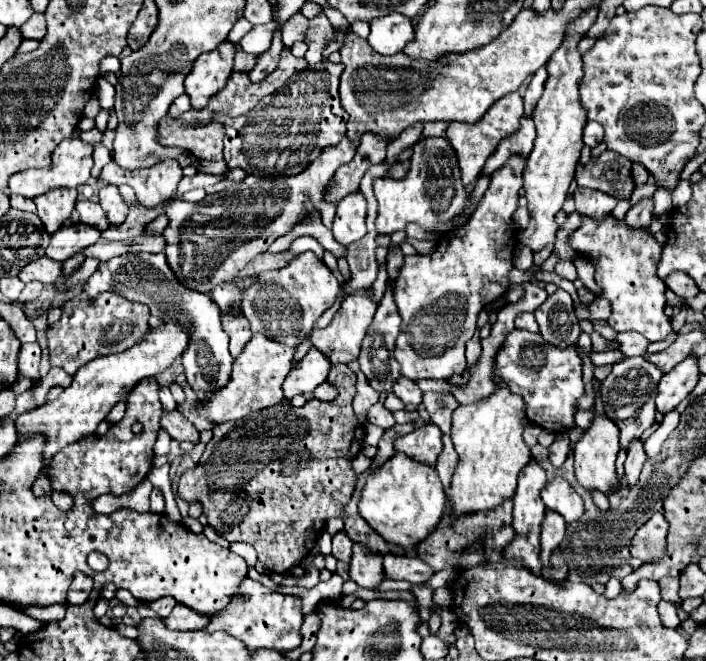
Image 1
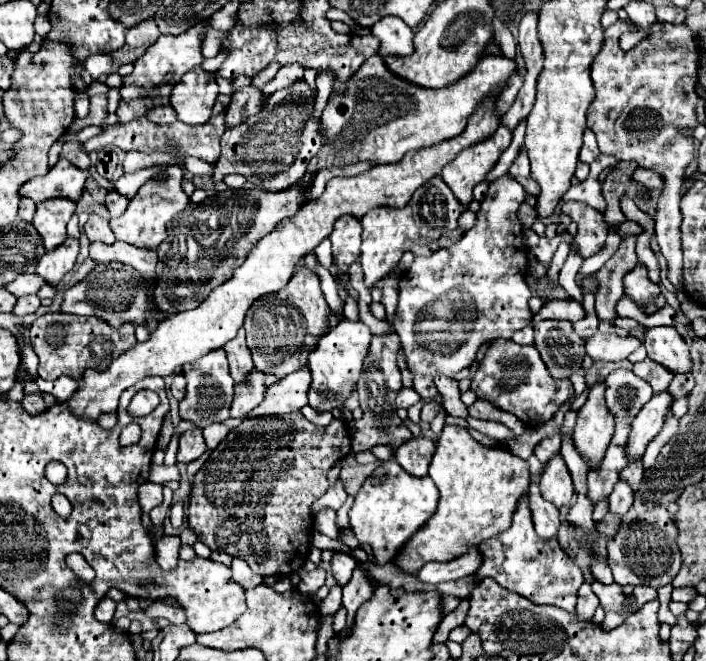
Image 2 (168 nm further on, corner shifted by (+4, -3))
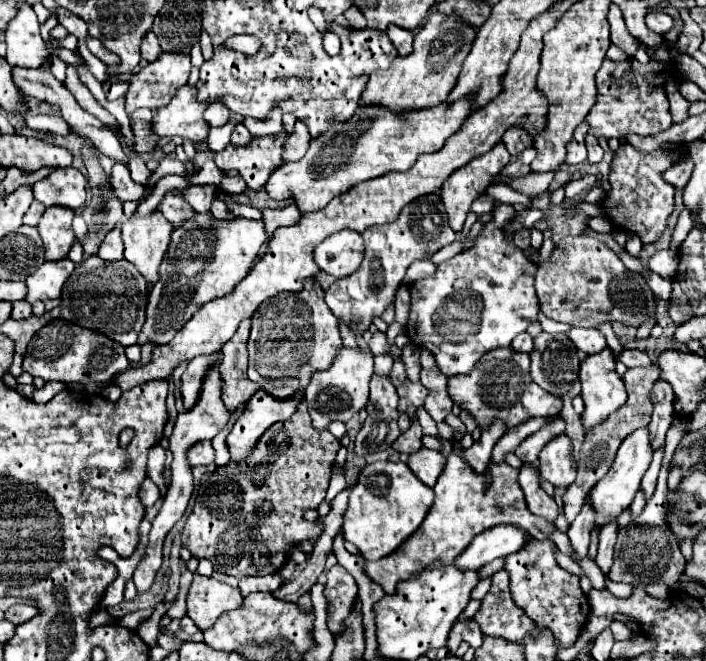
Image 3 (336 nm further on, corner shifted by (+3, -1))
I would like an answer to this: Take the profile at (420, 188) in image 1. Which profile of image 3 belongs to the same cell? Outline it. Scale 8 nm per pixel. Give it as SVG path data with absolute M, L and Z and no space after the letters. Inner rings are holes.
M425 195L403 207L399 217L393 223L377 225L377 229L367 229L363 233L365 239L365 259L361 269L353 273L353 277L345 277L335 281L325 291L325 303L333 311L337 319L341 319L357 337L361 337L371 325L373 317L381 317L381 313L395 303L395 293L403 283L407 267L417 259L429 259L439 249L451 245L455 241L453 229L449 229L445 207L441 205L439 195Z

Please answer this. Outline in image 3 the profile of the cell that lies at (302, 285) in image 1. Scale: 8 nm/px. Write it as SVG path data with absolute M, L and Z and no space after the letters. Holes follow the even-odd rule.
M307 281L305 289L295 295L295 303L263 303L253 315L251 337L247 343L249 349L249 379L259 383L265 393L275 399L291 399L297 393L305 393L313 373L325 371L331 367L335 355L339 353L343 341L339 333L337 319L333 317L331 309L325 305L321 285Z

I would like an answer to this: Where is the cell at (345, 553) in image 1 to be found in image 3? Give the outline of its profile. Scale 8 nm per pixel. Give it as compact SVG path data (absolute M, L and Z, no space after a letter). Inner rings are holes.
M335 565L327 571L325 599L327 599L327 629L333 635L339 635L347 629L345 619L349 617L357 599L357 583L353 575L341 565Z

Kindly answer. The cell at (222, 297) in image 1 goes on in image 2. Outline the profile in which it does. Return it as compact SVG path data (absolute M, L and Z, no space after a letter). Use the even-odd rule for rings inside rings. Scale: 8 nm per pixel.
M492 99L492 103L488 103L488 107L482 107L480 111L476 111L476 115L472 115L472 119L468 121L468 127L464 129L464 133L458 137L446 139L446 141L436 143L432 147L408 151L408 155L404 155L404 159L400 163L376 165L370 171L356 175L356 177L330 179L320 197L304 203L304 207L296 215L284 219L282 223L276 225L276 229L272 233L262 237L260 243L256 245L256 249L250 251L248 259L240 267L236 267L232 279L228 279L226 283L212 289L212 293L196 309L180 311L180 313L170 315L164 321L160 321L148 341L136 343L132 349L124 351L116 361L112 361L112 365L106 371L86 369L84 375L78 379L78 389L66 401L72 415L76 415L78 419L84 419L84 421L96 421L102 413L116 413L118 399L120 399L122 391L132 387L136 381L140 381L148 375L166 377L166 375L174 373L178 367L182 367L186 363L194 363L196 359L200 359L208 351L212 351L216 347L224 347L224 343L228 343L230 339L236 337L236 331L242 327L244 315L246 315L248 307L252 305L252 301L266 295L266 293L284 289L286 283L294 275L294 267L296 267L298 259L306 253L312 253L316 249L316 245L332 233L332 225L340 215L350 213L360 219L372 207L380 207L380 205L404 207L404 203L408 203L408 197L412 197L412 191L416 191L416 187L428 183L428 179L432 179L432 175L440 175L444 163L452 161L452 157L456 157L464 147L470 147L470 145L490 137L498 127L498 117L494 115L494 105L496 105L496 99Z

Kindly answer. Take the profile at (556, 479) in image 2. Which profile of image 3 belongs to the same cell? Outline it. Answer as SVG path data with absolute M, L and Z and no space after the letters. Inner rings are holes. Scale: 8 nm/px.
M567 433L551 439L539 453L539 471L541 477L553 483L557 489L567 489L575 481L575 459L573 445Z

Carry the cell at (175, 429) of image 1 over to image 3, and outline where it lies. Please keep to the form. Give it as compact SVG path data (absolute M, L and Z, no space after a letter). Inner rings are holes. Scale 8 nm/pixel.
M201 441L201 445L193 445L193 449L189 449L191 465L211 465L213 459L215 459L215 451L211 447L211 441Z

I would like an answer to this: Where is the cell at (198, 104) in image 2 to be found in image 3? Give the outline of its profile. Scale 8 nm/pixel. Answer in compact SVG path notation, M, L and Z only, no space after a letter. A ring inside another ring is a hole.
M183 85L169 105L153 113L153 133L159 137L183 137L193 143L205 141L209 125L203 119L207 105L197 101L197 89Z

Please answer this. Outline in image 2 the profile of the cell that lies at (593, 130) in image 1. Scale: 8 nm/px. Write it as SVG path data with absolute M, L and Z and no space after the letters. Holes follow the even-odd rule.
M586 129L586 131L584 131L584 145L582 145L582 149L580 149L580 161L592 163L598 155L600 155L600 151L598 151L596 135L594 135L594 131Z

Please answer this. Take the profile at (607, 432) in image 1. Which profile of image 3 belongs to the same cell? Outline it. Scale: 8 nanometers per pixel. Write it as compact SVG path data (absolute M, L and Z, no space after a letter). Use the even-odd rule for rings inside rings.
M609 345L601 353L587 355L587 359L581 361L579 381L585 401L585 413L581 415L585 429L599 425L627 401L625 385L615 371L615 357Z

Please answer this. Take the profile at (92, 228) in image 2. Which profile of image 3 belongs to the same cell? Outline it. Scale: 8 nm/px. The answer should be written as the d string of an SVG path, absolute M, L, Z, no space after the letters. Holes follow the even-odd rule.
M113 229L113 233L107 233L105 241L101 243L99 257L105 261L117 261L123 259L123 241L121 241L121 231Z

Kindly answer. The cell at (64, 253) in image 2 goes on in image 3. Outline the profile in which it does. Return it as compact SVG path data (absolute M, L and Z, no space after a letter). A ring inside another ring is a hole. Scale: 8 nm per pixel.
M53 261L53 263L43 263L25 283L27 283L27 295L25 299L29 303L35 301L47 301L47 299L59 299L63 283L69 279L73 273L75 265L67 261Z

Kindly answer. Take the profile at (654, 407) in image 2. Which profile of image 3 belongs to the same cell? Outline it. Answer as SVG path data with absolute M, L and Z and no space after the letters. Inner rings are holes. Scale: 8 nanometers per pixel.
M637 429L637 433L629 435L621 443L609 473L603 479L597 481L597 485L593 487L593 491L589 495L589 505L595 511L595 527L597 529L601 529L603 525L615 521L633 503L635 493L639 491L641 477L645 475L647 467L651 465L651 457L653 457L653 451L649 449L649 433L647 433L647 429Z

